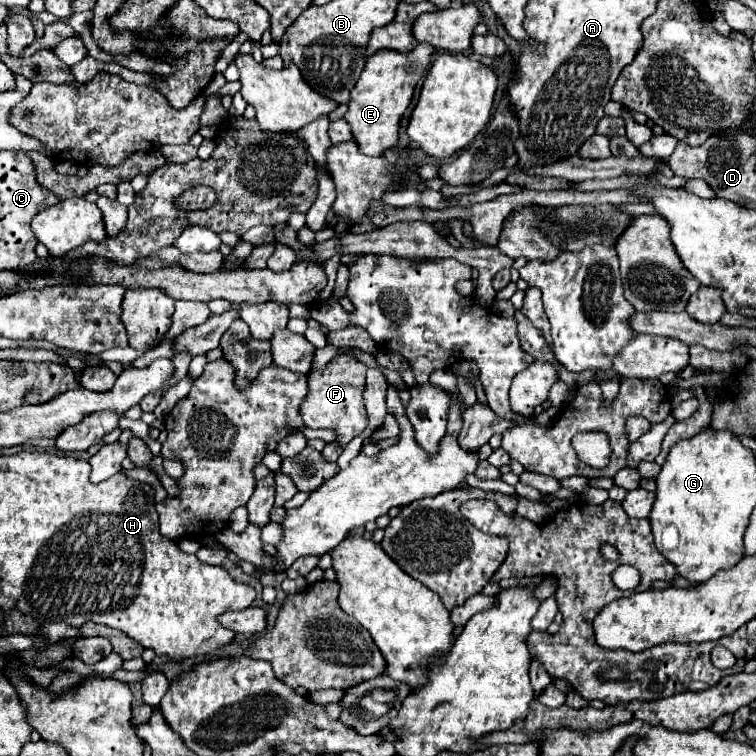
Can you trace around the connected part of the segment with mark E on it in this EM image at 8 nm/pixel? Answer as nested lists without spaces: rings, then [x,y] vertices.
[[[418,44],[410,52],[378,50],[372,56],[368,56],[366,68],[362,70],[358,84],[352,88],[348,112],[344,114],[352,128],[354,140],[360,146],[360,152],[368,156],[380,156],[386,148],[396,146],[400,118],[412,100],[416,84],[430,66],[432,54],[434,48],[430,44]]]

